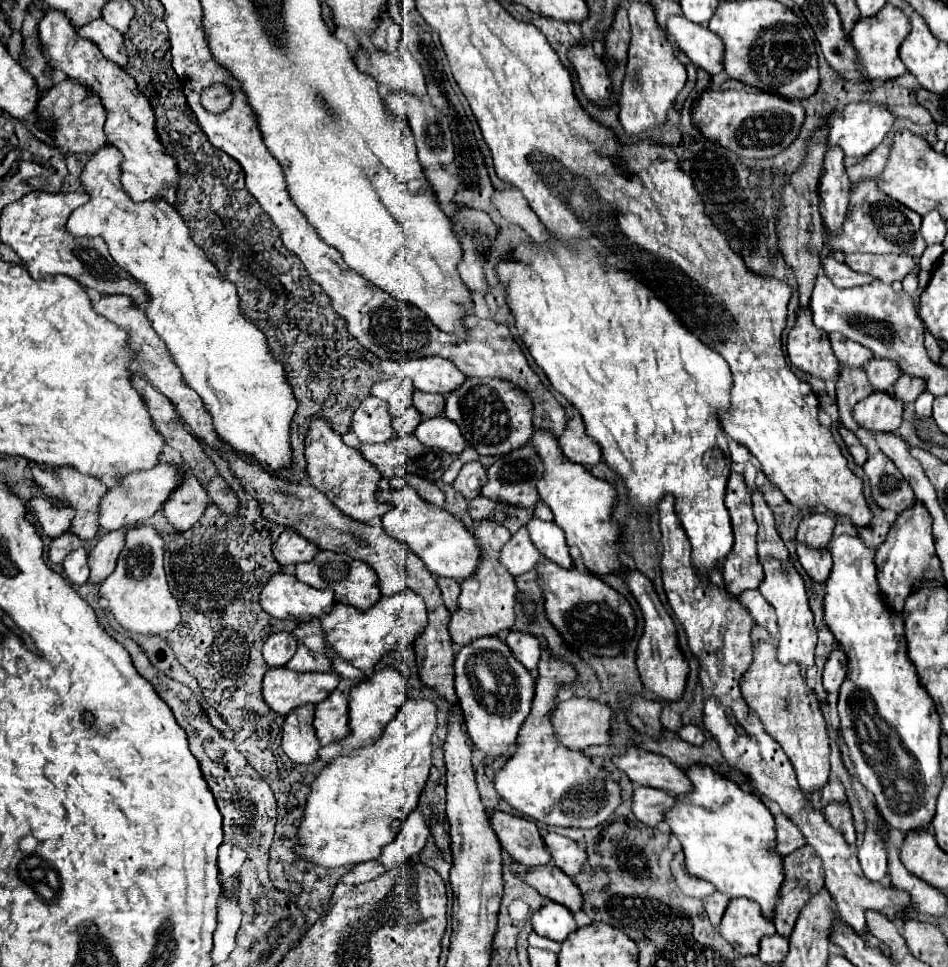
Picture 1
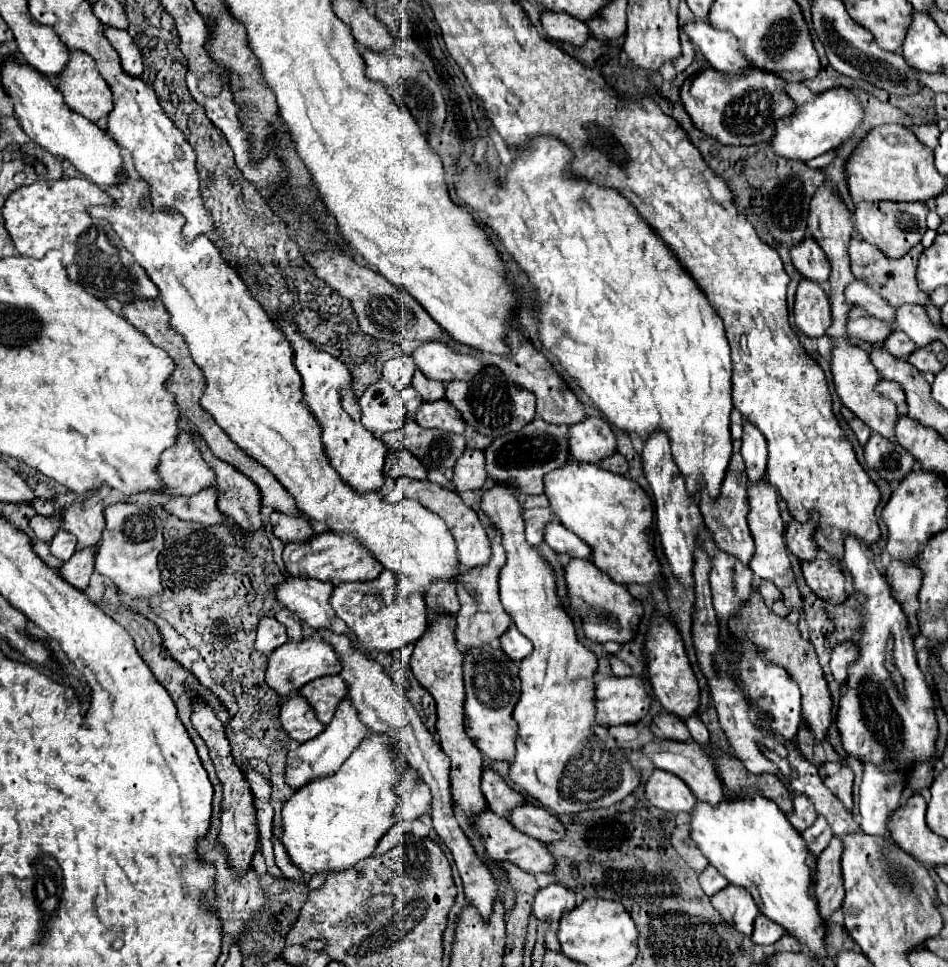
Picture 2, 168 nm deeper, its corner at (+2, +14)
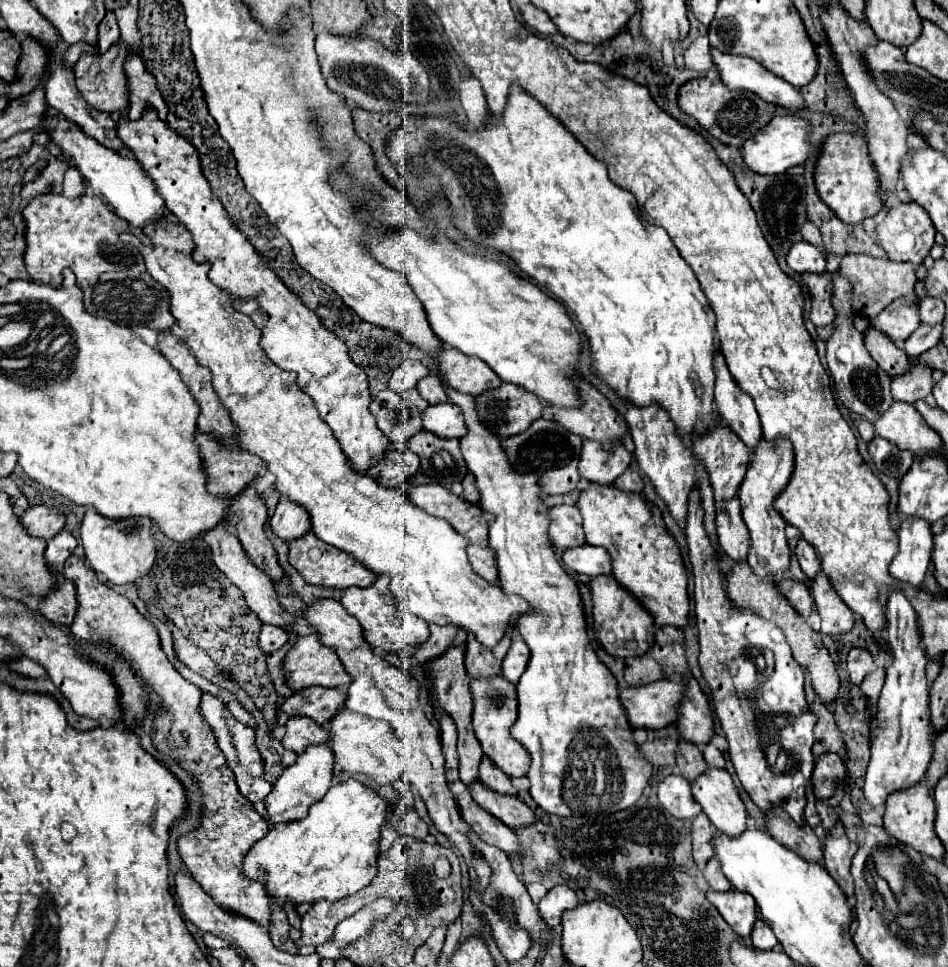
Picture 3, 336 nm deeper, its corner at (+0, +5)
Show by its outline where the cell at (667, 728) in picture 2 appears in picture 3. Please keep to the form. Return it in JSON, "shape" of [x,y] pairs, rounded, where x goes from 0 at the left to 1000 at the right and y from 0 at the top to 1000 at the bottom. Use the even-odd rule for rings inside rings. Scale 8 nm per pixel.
{"shape":[[[717,764],[715,766],[713,781],[715,781],[715,787],[713,787],[715,789],[715,795],[717,795],[717,799],[724,806],[736,804],[747,793],[745,787],[743,787],[743,783],[741,783],[738,772],[732,770],[732,768],[728,768],[728,766],[724,766],[724,764]]]}

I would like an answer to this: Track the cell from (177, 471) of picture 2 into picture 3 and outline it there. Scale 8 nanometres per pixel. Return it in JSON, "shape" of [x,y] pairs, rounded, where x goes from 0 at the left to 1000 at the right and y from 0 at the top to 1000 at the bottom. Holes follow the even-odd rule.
{"shape":[[[207,448],[207,460],[211,464],[213,483],[217,491],[217,508],[228,514],[249,514],[270,489],[278,487],[281,481],[264,471],[262,466],[243,466],[228,454],[215,448]]]}

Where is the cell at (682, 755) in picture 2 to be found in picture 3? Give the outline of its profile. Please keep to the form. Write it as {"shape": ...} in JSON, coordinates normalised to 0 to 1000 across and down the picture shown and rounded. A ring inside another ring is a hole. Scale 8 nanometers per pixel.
{"shape":[[[749,793],[728,808],[728,812],[732,826],[757,859],[781,863],[787,857],[787,837],[766,795]]]}

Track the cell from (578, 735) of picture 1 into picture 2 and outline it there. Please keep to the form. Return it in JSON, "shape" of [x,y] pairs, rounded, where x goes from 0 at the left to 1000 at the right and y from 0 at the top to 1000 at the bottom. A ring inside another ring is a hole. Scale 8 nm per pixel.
{"shape":[[[635,701],[629,705],[629,745],[639,751],[669,749],[686,734],[688,720],[679,701]]]}

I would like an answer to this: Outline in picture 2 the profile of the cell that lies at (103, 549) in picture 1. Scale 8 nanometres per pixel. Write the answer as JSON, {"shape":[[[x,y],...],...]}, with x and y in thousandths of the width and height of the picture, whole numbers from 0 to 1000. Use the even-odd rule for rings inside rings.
{"shape":[[[95,567],[84,569],[61,587],[61,594],[68,600],[72,600],[72,604],[76,604],[80,610],[91,610],[95,596],[99,592],[99,577],[101,577],[101,569]]]}

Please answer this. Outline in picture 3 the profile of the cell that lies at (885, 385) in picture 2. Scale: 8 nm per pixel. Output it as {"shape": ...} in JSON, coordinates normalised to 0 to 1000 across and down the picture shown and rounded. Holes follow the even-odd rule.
{"shape":[[[964,375],[964,384],[960,384],[960,388],[951,388],[951,392],[941,394],[941,413],[960,419],[970,413],[979,413],[983,404],[981,386],[981,380],[968,380],[968,375]]]}

